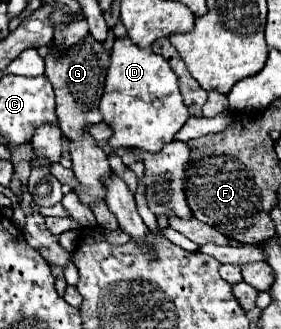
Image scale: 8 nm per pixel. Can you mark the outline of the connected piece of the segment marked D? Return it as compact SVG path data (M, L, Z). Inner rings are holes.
M130 38L114 42L100 112L102 122L112 128L112 136L106 140L110 148L144 148L148 152L160 152L172 142L190 116L168 62L150 48L134 46Z

